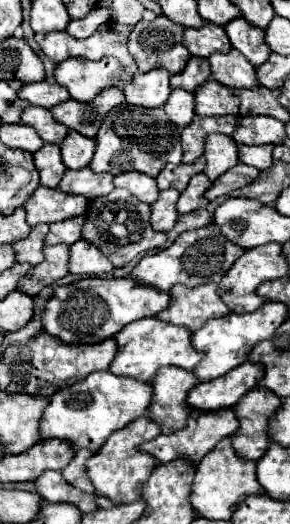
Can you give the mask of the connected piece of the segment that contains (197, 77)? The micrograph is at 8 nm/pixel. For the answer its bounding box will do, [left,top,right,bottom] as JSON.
[171,56,211,92]

